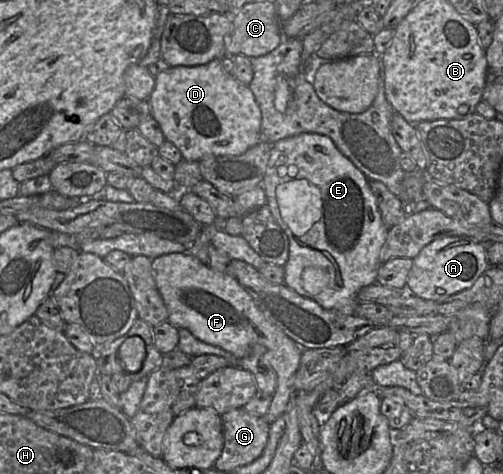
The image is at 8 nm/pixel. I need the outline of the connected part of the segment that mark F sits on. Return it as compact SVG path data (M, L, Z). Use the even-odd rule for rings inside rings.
M190 253L158 256L152 260L152 270L157 289L168 310L167 322L190 330L203 342L229 352L233 359L245 357L254 344L267 348L266 359L276 372L277 386L271 406L263 418L271 425L284 415L294 394L293 381L300 366L301 346L265 317L234 277L208 267Z

